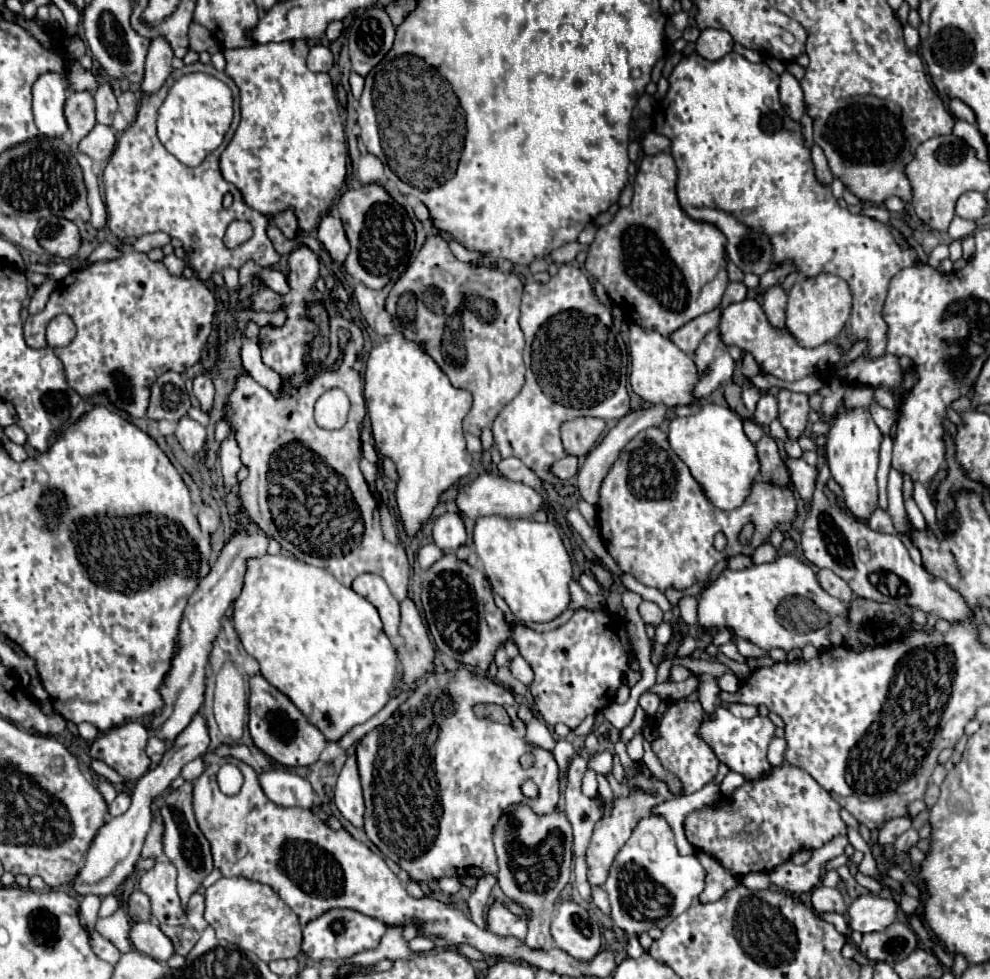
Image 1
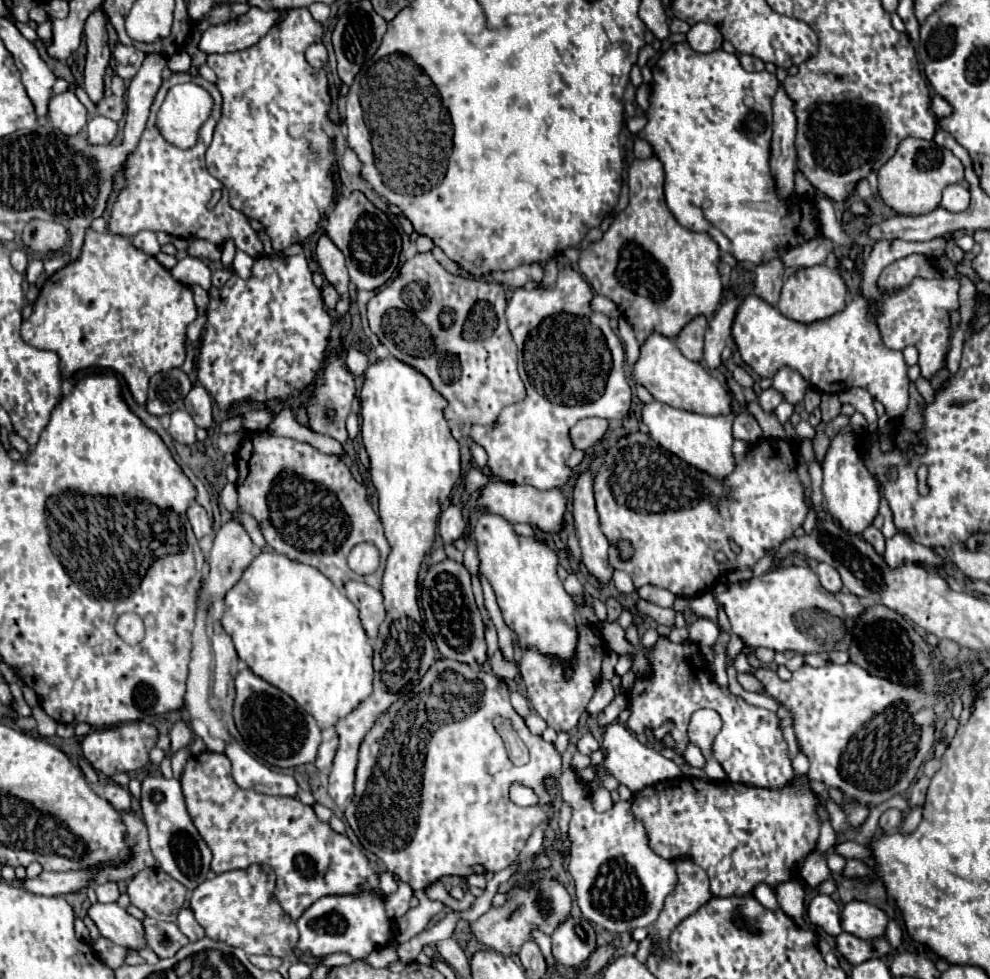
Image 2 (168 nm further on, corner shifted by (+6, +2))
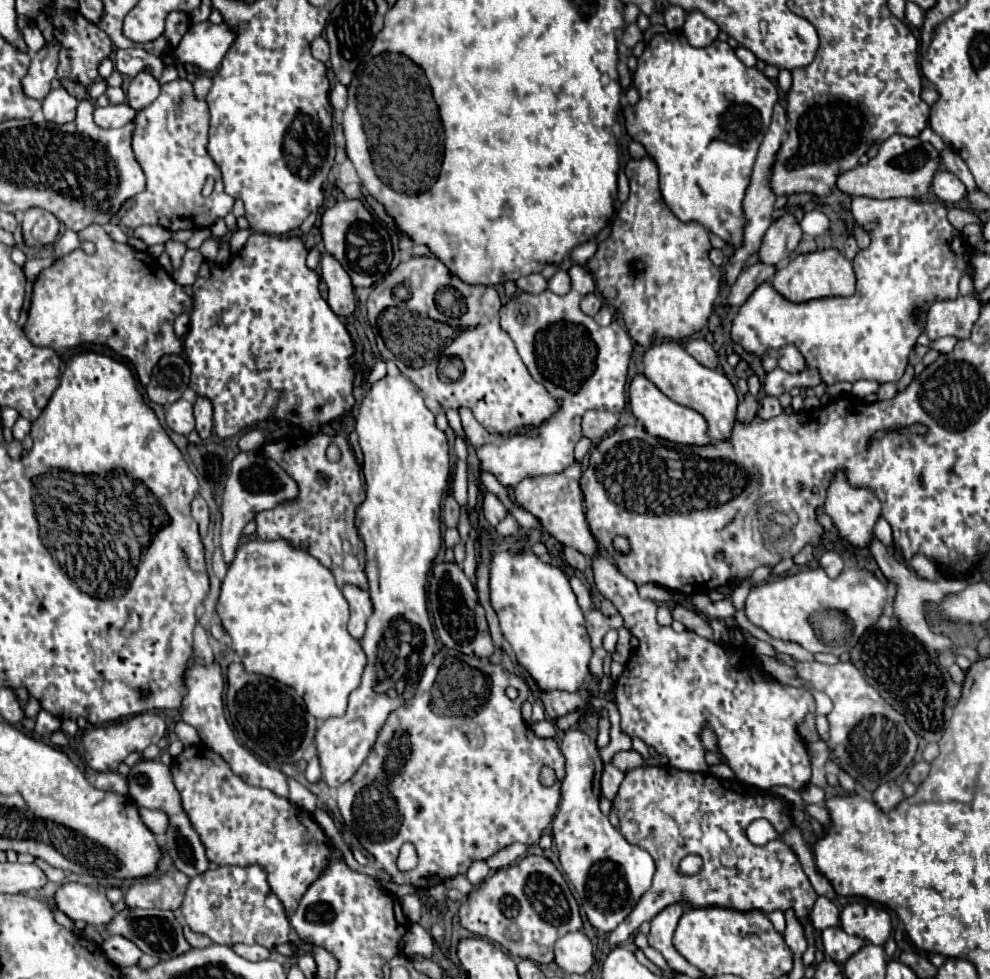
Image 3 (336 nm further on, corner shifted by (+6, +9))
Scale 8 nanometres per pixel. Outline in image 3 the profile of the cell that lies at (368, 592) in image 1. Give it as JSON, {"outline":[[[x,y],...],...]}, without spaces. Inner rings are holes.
{"outline":[[[345,585],[343,595],[345,595],[345,599],[349,601],[349,607],[351,607],[349,633],[353,633],[353,637],[357,641],[361,641],[363,635],[365,635],[365,623],[367,623],[369,615],[373,613],[371,595],[369,595],[369,591],[365,591],[357,585]]]}

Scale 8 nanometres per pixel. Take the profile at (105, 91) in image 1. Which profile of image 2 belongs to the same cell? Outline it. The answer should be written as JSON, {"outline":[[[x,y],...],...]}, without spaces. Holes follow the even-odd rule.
{"outline":[[[97,8],[85,20],[87,60],[85,60],[83,84],[85,84],[85,92],[89,94],[93,102],[99,102],[103,98],[103,78],[105,78],[105,68],[111,58],[107,40],[109,40],[107,18],[105,18],[103,8]]]}

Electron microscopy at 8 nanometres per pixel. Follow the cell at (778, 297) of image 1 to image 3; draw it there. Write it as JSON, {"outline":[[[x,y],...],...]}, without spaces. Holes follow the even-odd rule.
{"outline":[[[783,215],[767,229],[757,257],[765,265],[781,267],[787,263],[789,255],[795,251],[799,241],[803,239],[801,227],[795,223],[793,215]]]}

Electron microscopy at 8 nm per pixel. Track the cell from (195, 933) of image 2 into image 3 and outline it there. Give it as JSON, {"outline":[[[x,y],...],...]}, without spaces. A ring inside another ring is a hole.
{"outline":[[[185,925],[185,939],[189,941],[189,945],[191,947],[205,947],[205,945],[211,945],[211,939],[209,937],[205,937],[203,933],[195,933],[195,931],[191,931],[191,927],[189,925]]]}

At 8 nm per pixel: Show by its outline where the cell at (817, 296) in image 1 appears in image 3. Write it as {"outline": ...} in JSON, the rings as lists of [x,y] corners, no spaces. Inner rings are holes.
{"outline":[[[825,249],[825,251],[799,255],[789,265],[777,269],[773,277],[773,287],[793,303],[805,303],[811,299],[837,297],[837,295],[847,297],[855,293],[855,273],[851,263],[837,249]]]}

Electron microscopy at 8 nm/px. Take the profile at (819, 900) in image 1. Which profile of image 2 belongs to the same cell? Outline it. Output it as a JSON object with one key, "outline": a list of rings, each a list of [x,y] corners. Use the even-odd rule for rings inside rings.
{"outline":[[[817,894],[815,898],[811,898],[807,914],[809,914],[811,924],[819,926],[823,932],[827,932],[831,936],[837,936],[843,932],[841,924],[839,924],[839,908],[831,896]]]}

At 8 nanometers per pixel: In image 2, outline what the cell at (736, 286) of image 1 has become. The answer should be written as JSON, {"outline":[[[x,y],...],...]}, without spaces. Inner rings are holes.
{"outline":[[[697,316],[695,320],[691,320],[681,330],[681,334],[675,340],[675,344],[683,352],[683,356],[693,360],[693,362],[701,362],[701,358],[703,358],[703,334],[705,334],[705,326],[707,326],[707,318],[705,316]]]}

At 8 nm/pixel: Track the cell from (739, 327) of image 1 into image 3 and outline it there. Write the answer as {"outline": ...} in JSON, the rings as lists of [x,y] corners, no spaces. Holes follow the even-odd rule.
{"outline":[[[853,197],[851,201],[851,213],[857,221],[857,225],[869,225],[869,235],[871,235],[871,245],[865,249],[865,251],[859,251],[855,261],[853,261],[853,267],[855,267],[855,275],[857,275],[857,291],[851,295],[851,297],[825,297],[825,299],[813,299],[813,301],[807,301],[807,303],[791,303],[787,301],[785,297],[781,297],[769,283],[761,283],[753,293],[751,297],[737,309],[735,313],[735,319],[733,319],[733,327],[731,327],[731,339],[735,343],[739,343],[745,351],[749,351],[751,355],[763,359],[767,357],[769,351],[779,351],[781,347],[785,345],[795,345],[801,355],[805,357],[805,363],[809,369],[817,369],[821,379],[827,383],[827,385],[833,385],[833,383],[839,383],[839,381],[849,381],[849,383],[855,383],[859,379],[869,379],[869,381],[877,381],[877,383],[897,383],[903,373],[905,373],[905,367],[907,367],[907,357],[911,353],[911,349],[915,347],[915,341],[917,337],[923,333],[923,321],[915,321],[913,317],[913,311],[917,307],[923,307],[927,309],[929,303],[933,299],[953,299],[957,297],[957,283],[963,275],[963,271],[971,265],[969,265],[969,253],[971,253],[971,247],[967,245],[967,241],[961,237],[961,233],[957,229],[953,229],[947,221],[947,209],[939,203],[921,203],[921,201],[915,201],[915,199],[871,199],[871,197]]]}

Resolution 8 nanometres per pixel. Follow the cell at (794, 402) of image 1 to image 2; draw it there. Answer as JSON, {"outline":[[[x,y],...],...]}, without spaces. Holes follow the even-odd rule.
{"outline":[[[783,366],[783,368],[779,368],[777,374],[773,376],[773,388],[779,390],[779,392],[785,396],[787,402],[797,404],[797,402],[801,402],[803,396],[805,396],[807,382],[805,382],[805,378],[803,378],[797,370],[793,370],[793,368],[789,368],[789,366]]]}

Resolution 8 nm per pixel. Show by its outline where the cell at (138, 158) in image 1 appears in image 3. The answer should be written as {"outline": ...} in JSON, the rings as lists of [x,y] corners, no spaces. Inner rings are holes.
{"outline":[[[175,79],[171,83],[165,83],[161,87],[161,95],[141,113],[135,117],[135,131],[133,131],[133,153],[147,177],[147,187],[143,193],[135,195],[133,207],[125,211],[121,217],[121,225],[129,229],[137,229],[139,225],[161,225],[169,231],[179,231],[179,229],[205,229],[211,227],[217,217],[225,217],[227,211],[233,209],[233,197],[229,197],[223,191],[223,181],[221,181],[221,171],[209,157],[205,145],[207,145],[207,131],[209,131],[209,107],[205,99],[199,99],[193,91],[193,83],[187,79]],[[207,175],[215,177],[215,189],[209,199],[201,195],[203,183]]]}

